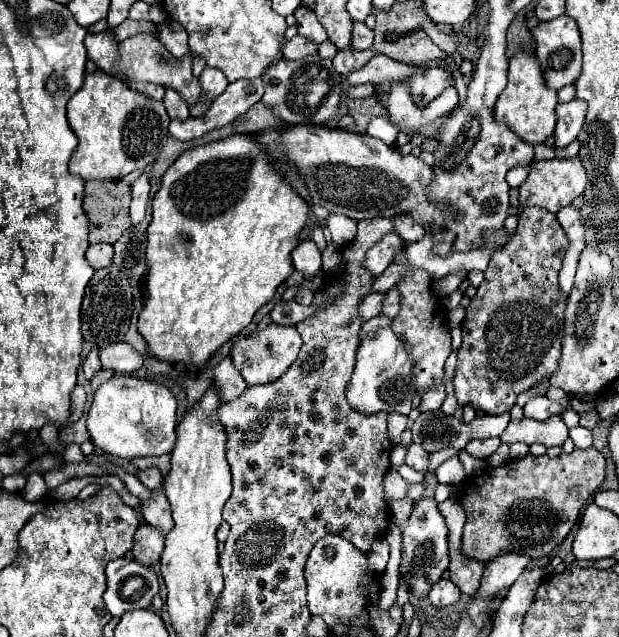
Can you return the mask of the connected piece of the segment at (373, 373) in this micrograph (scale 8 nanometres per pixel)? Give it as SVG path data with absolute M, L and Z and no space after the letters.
M376 316L364 322L360 330L360 348L356 352L356 364L352 378L346 388L348 404L366 416L378 412L410 412L410 402L414 398L412 388L412 362L404 348L404 342L390 330L390 318Z

